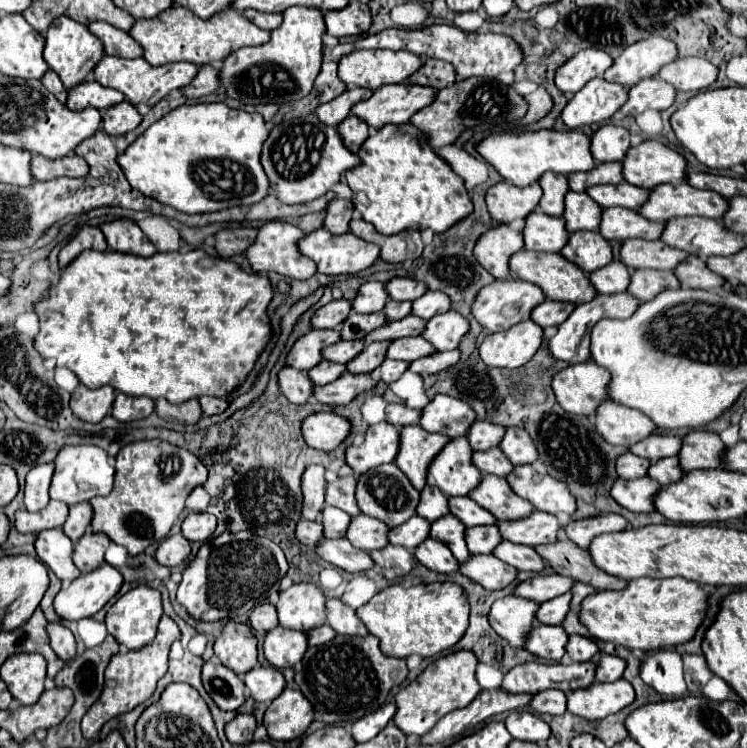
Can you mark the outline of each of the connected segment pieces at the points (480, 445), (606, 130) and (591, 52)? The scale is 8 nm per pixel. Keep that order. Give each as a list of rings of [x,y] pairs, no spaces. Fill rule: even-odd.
[[[477,421],[475,425],[471,425],[467,439],[469,439],[473,451],[487,451],[491,447],[499,447],[503,435],[505,435],[503,425],[495,425],[489,421]]]
[[[603,125],[591,139],[591,153],[599,163],[623,161],[631,147],[629,131],[617,125]]]
[[[583,49],[577,57],[571,57],[569,63],[561,65],[555,73],[555,85],[567,93],[577,93],[591,79],[603,77],[603,73],[613,65],[613,59],[601,49]]]

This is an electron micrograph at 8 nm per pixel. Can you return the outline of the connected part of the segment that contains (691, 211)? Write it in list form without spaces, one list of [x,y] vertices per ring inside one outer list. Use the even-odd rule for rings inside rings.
[[[689,183],[659,185],[651,191],[649,201],[639,213],[651,221],[669,221],[671,217],[701,215],[709,219],[721,219],[729,209],[729,201],[715,191],[695,189]]]

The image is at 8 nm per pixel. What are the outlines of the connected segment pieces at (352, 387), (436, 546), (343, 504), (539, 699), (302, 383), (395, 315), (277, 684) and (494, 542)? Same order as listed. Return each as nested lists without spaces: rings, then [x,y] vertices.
[[[345,371],[343,377],[339,377],[337,381],[323,387],[315,387],[315,397],[327,405],[349,405],[357,395],[373,391],[375,385],[377,381],[371,377],[371,373]]]
[[[435,539],[423,541],[415,549],[415,559],[421,565],[425,565],[437,573],[457,573],[459,571],[459,563],[453,557],[453,553],[449,551],[449,547],[443,545],[441,541],[435,541]]]
[[[341,477],[333,483],[327,485],[327,493],[325,493],[325,503],[331,507],[337,507],[353,517],[361,515],[361,509],[357,507],[355,501],[355,481],[353,477]]]
[[[541,691],[533,697],[531,709],[537,713],[549,713],[549,715],[563,715],[567,711],[567,697],[563,691]]]
[[[285,367],[279,373],[279,387],[289,401],[303,405],[303,403],[311,401],[315,385],[311,383],[311,379],[305,373],[301,373],[293,367]]]
[[[389,301],[389,305],[385,305],[385,315],[389,317],[389,321],[403,319],[411,315],[411,303],[409,301]]]
[[[255,667],[245,673],[243,681],[249,687],[251,697],[259,703],[273,701],[285,689],[285,679],[275,667]]]
[[[489,525],[481,529],[467,529],[465,541],[469,541],[471,553],[493,553],[493,549],[503,541],[503,537],[497,525]]]

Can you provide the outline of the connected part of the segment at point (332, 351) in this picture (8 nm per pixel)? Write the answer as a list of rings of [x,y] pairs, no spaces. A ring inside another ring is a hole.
[[[339,341],[337,345],[331,345],[329,349],[325,349],[325,359],[333,361],[333,363],[347,365],[363,349],[365,349],[365,343],[363,341]]]

